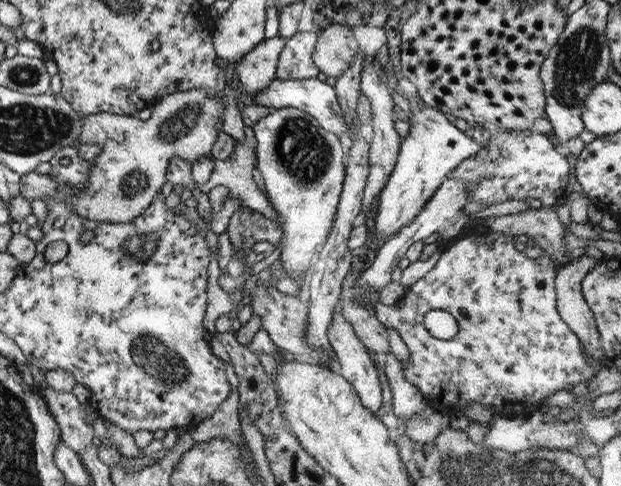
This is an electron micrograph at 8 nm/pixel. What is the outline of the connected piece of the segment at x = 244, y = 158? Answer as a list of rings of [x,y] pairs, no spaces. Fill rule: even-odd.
[[[238,141],[234,148],[236,158],[234,161],[214,163],[212,174],[206,182],[206,191],[210,187],[224,186],[229,189],[228,197],[238,197],[243,207],[248,207],[262,213],[270,221],[279,225],[279,217],[272,209],[271,203],[266,199],[264,192],[259,190],[251,177],[255,168],[254,149],[247,146],[246,141]]]

